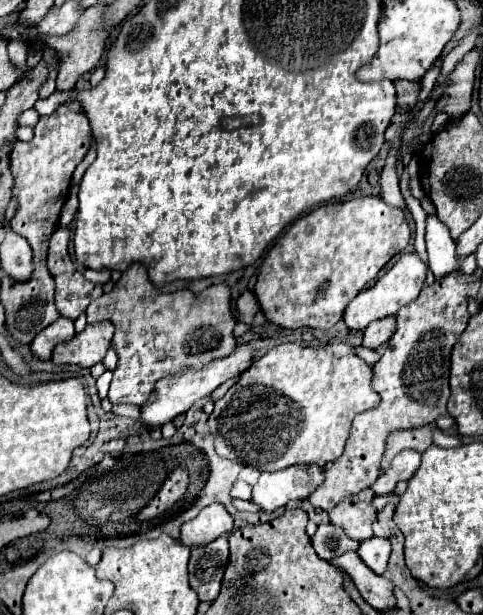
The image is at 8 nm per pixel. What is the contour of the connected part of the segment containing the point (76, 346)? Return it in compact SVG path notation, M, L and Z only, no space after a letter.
M99 322L89 324L81 334L77 334L69 342L61 342L53 350L53 362L55 364L77 364L83 368L91 368L97 362L103 362L111 338L113 338L113 324L111 322Z

